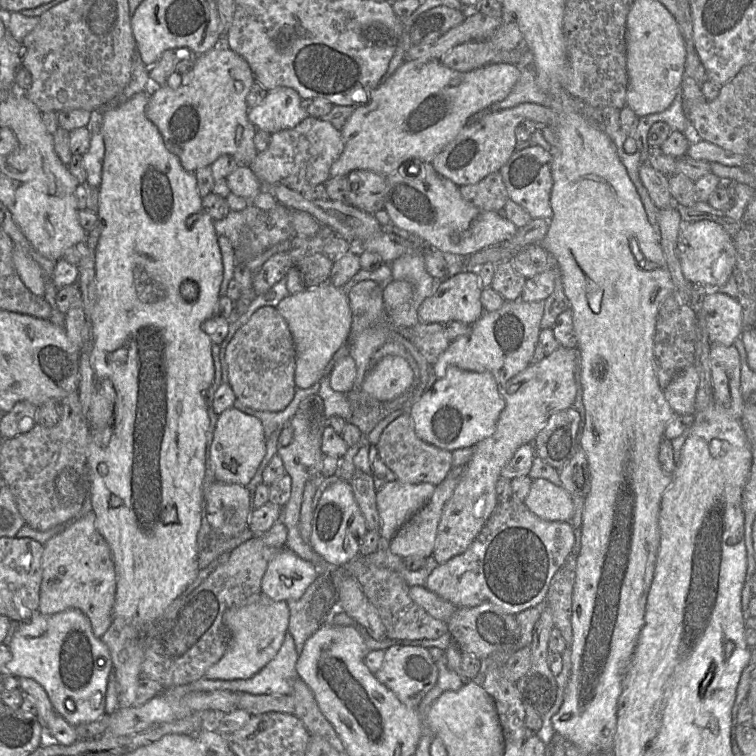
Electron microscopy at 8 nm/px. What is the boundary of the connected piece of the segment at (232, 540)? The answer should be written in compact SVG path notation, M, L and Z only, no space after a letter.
M206 508L203 513L203 521L197 535L199 569L206 568L221 554L230 554L233 549L254 537L249 527L237 536L226 537L209 524Z

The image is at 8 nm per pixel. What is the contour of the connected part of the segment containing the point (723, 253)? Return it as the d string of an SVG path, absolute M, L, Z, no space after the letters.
M710 220L681 222L677 251L683 276L694 285L714 289L724 285L733 274L736 261L734 241L725 228L716 222Z

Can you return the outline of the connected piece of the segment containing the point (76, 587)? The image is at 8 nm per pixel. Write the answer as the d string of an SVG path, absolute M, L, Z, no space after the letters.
M93 511L67 524L62 532L43 544L39 612L52 615L78 609L89 619L94 635L101 638L113 621L116 570L112 553L96 528Z

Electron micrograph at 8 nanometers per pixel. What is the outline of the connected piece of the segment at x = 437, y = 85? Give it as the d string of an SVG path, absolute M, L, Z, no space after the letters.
M437 59L405 61L372 91L366 105L355 107L340 130L344 149L330 168L330 178L347 177L353 170L369 170L386 177L410 160L432 162L469 122L470 116L506 98L519 76L520 72L515 64L505 62L490 63L468 72L460 72Z

